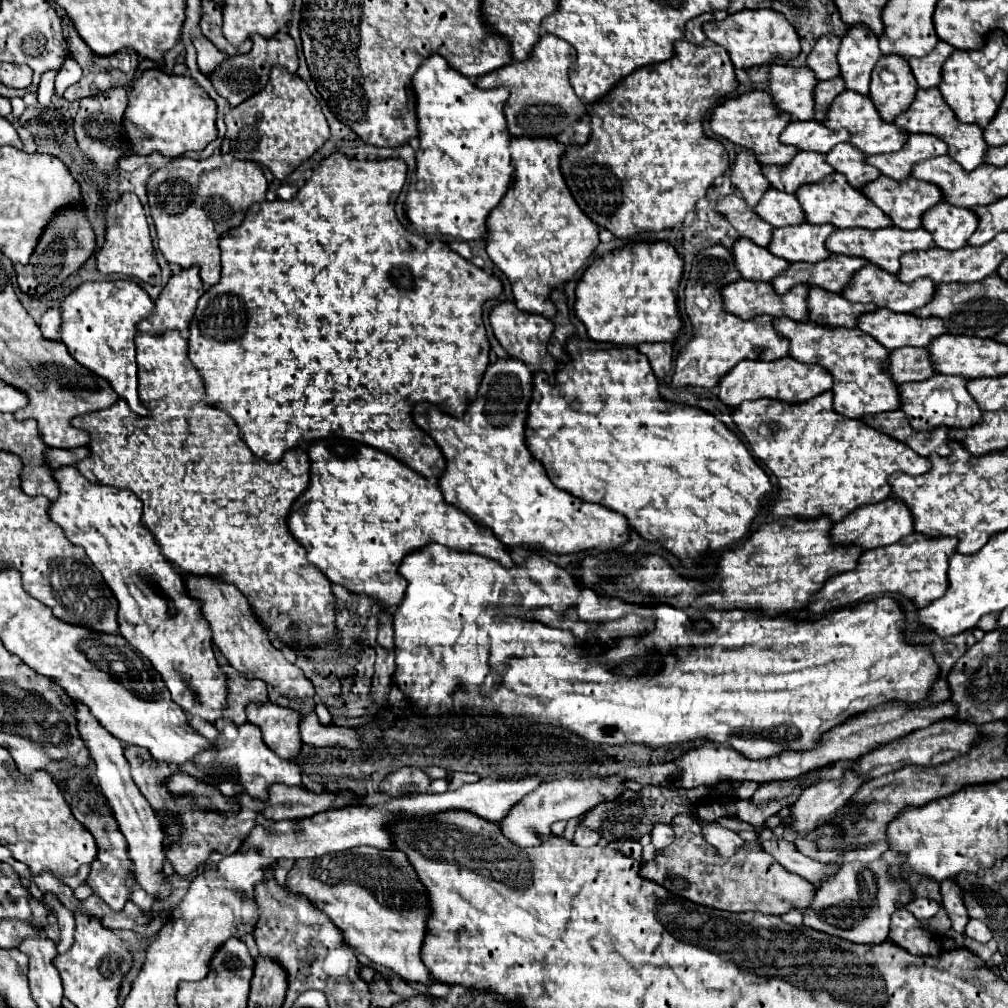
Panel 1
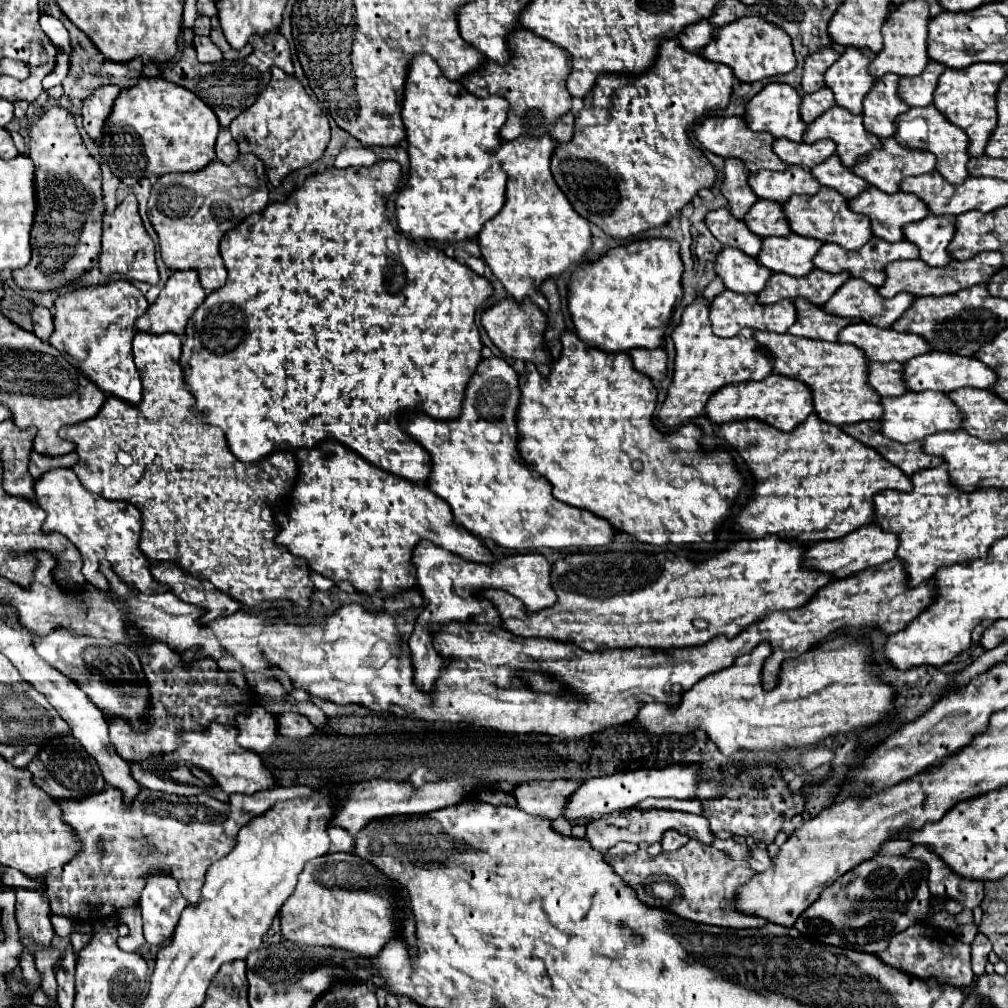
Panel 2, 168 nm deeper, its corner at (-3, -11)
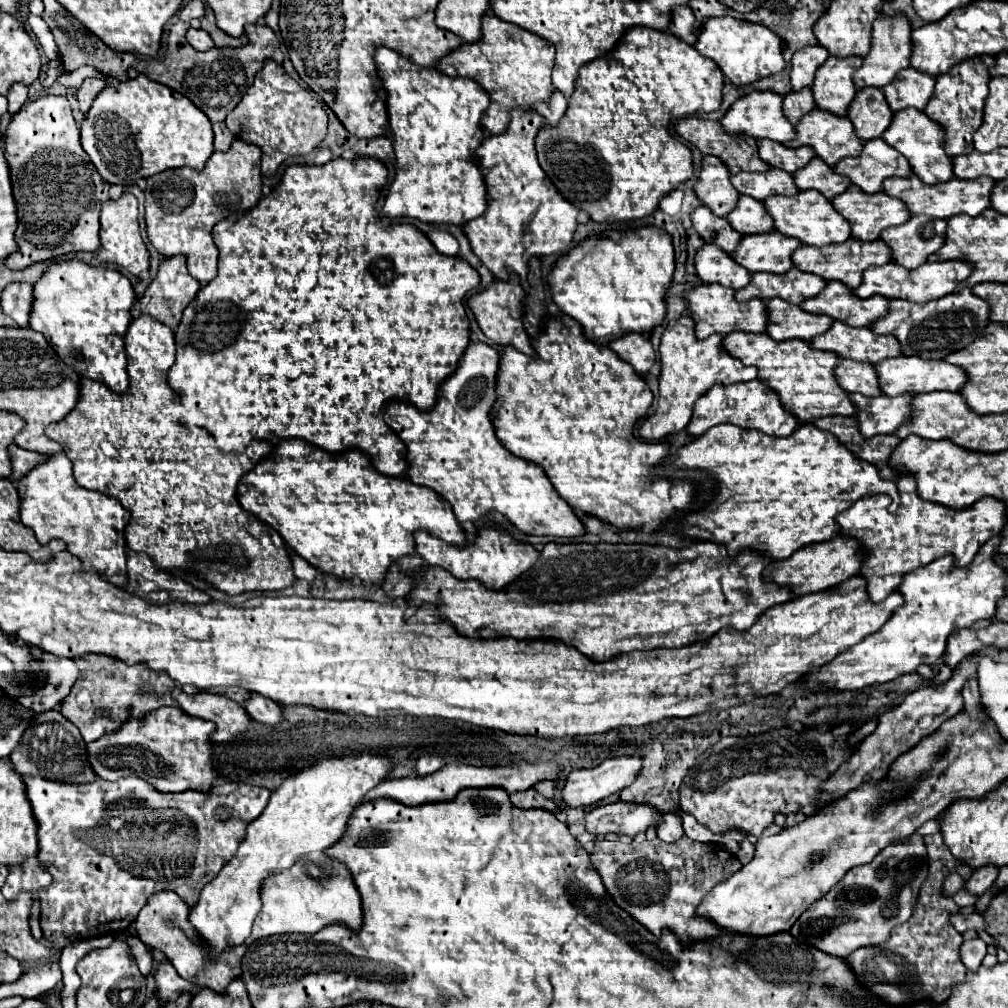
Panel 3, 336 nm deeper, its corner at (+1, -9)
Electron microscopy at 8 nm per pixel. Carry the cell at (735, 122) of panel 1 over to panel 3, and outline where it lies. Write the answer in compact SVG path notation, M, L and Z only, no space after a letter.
M685 118L677 124L677 132L681 134L683 140L695 144L703 154L711 154L711 156L721 158L725 162L725 166L729 166L731 174L737 174L741 170L749 170L749 172L769 170L769 164L761 162L761 158L757 154L757 140L755 138L749 138L745 134L737 134L737 136L727 134L719 122L703 120L703 118Z

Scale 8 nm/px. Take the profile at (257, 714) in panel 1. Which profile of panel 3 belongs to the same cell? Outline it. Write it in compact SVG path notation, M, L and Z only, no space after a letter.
M175 686L173 698L187 714L201 716L203 720L211 720L217 726L217 730L211 736L213 742L229 742L231 738L243 734L249 728L251 718L245 712L245 708L225 696L205 692L185 694L179 686Z

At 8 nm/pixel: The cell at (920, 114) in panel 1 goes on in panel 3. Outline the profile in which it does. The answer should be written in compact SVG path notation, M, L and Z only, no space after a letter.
M913 108L895 112L891 126L883 134L883 140L909 160L913 174L919 176L925 184L939 184L939 182L947 182L953 178L953 164L943 148L945 146L945 128L939 126L937 122L933 122L925 112L919 112Z

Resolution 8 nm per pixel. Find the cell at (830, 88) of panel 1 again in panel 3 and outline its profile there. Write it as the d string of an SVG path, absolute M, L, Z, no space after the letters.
M805 88L805 90L799 90L799 92L789 92L783 98L783 110L785 110L785 116L789 118L789 122L793 126L797 126L797 122L805 114L815 110L815 100L813 100L811 88Z

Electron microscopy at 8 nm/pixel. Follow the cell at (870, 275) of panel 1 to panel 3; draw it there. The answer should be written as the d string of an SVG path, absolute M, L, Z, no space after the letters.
M827 282L825 290L801 304L811 314L825 314L849 326L871 326L889 314L887 298L857 298L843 282Z

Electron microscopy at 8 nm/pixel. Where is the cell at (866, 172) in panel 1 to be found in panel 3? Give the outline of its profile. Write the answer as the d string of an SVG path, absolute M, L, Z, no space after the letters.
M813 158L805 168L797 170L795 174L795 182L801 190L819 190L825 198L833 200L835 196L839 196L843 190L847 190L851 186L849 178L837 174L833 168L825 166L825 162L821 162L821 158Z

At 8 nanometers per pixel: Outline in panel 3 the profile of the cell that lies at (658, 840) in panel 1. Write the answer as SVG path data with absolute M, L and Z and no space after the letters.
M667 814L665 820L657 826L657 836L659 836L659 840L663 840L663 842L675 842L675 840L679 840L683 834L685 834L685 832L683 832L683 826L681 826L681 818L671 816L671 814Z

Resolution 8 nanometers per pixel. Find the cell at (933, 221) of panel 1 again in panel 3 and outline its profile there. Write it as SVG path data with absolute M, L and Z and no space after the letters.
M911 216L905 224L901 226L893 226L889 230L881 232L881 240L887 242L887 246L893 252L893 262L913 270L921 264L927 262L929 254L937 252L943 244L945 244L945 230L947 230L947 222L945 220L937 220L937 218L925 218L925 216Z

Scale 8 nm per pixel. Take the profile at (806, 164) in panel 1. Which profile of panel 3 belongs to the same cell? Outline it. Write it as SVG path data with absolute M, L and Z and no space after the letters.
M769 168L767 172L741 172L731 176L731 182L739 194L747 194L757 200L765 200L773 194L797 196L801 192L793 182L793 176L777 168Z

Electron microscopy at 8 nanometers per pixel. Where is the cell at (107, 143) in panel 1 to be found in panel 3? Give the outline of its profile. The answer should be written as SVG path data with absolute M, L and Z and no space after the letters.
M87 78L85 82L83 82L83 86L79 88L79 92L77 92L77 100L79 100L79 108L81 108L81 112L83 114L87 114L89 112L89 108L91 108L91 104L93 104L93 100L97 98L97 94L105 88L107 84L105 84L105 80L103 78Z

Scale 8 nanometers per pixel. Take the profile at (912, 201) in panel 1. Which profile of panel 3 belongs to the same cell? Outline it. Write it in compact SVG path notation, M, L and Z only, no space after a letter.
M851 186L831 202L851 224L851 234L857 240L877 240L881 230L905 224L911 216L897 198L889 198L885 192L865 194L859 186Z

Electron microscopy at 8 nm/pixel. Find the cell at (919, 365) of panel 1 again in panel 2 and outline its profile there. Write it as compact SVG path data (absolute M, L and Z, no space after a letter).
M889 362L889 364L867 364L867 384L879 396L901 396L907 392L903 380L903 364Z

